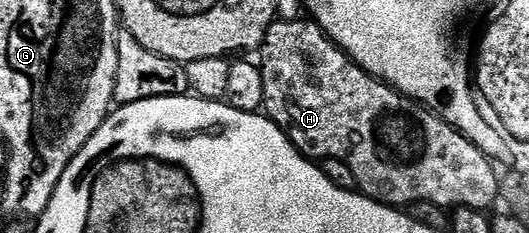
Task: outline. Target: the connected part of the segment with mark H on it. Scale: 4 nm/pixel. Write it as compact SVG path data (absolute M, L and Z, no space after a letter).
M298 19L295 21L274 20L270 25L265 41L259 50L259 64L261 74L263 75L263 95L265 103L264 112L269 120L274 121L282 131L289 137L289 142L300 153L304 153L310 159L339 159L343 163L347 163L347 167L351 167L351 171L355 174L357 180L357 189L364 196L371 198L373 201L379 201L383 205L390 207L408 207L414 205L416 201L426 201L427 203L439 203L446 207L471 207L482 211L488 210L488 205L498 200L499 197L499 173L496 173L494 162L486 157L483 151L479 151L479 147L475 147L475 143L471 143L471 139L467 139L462 133L450 127L447 122L438 117L436 113L426 109L425 106L417 104L409 97L404 97L402 93L392 89L390 85L384 81L378 81L376 77L372 77L367 71L363 71L347 56L344 51L319 26L309 19Z

